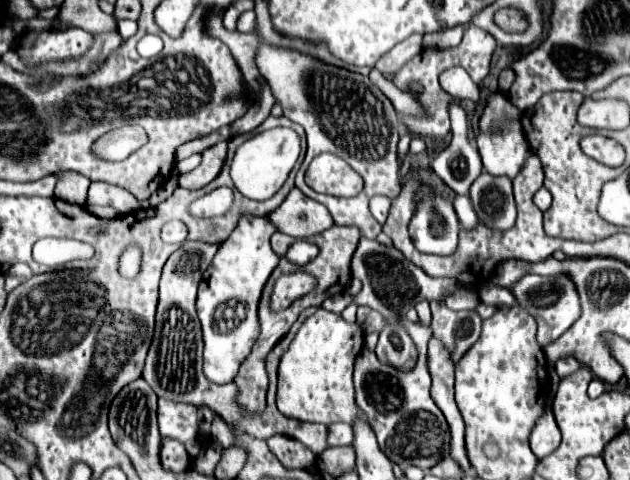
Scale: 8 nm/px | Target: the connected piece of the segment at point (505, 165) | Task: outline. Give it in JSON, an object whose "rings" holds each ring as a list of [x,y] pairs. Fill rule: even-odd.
{"rings":[[[506,123],[498,133],[480,133],[476,141],[484,169],[494,177],[514,179],[532,151],[518,123]]]}

